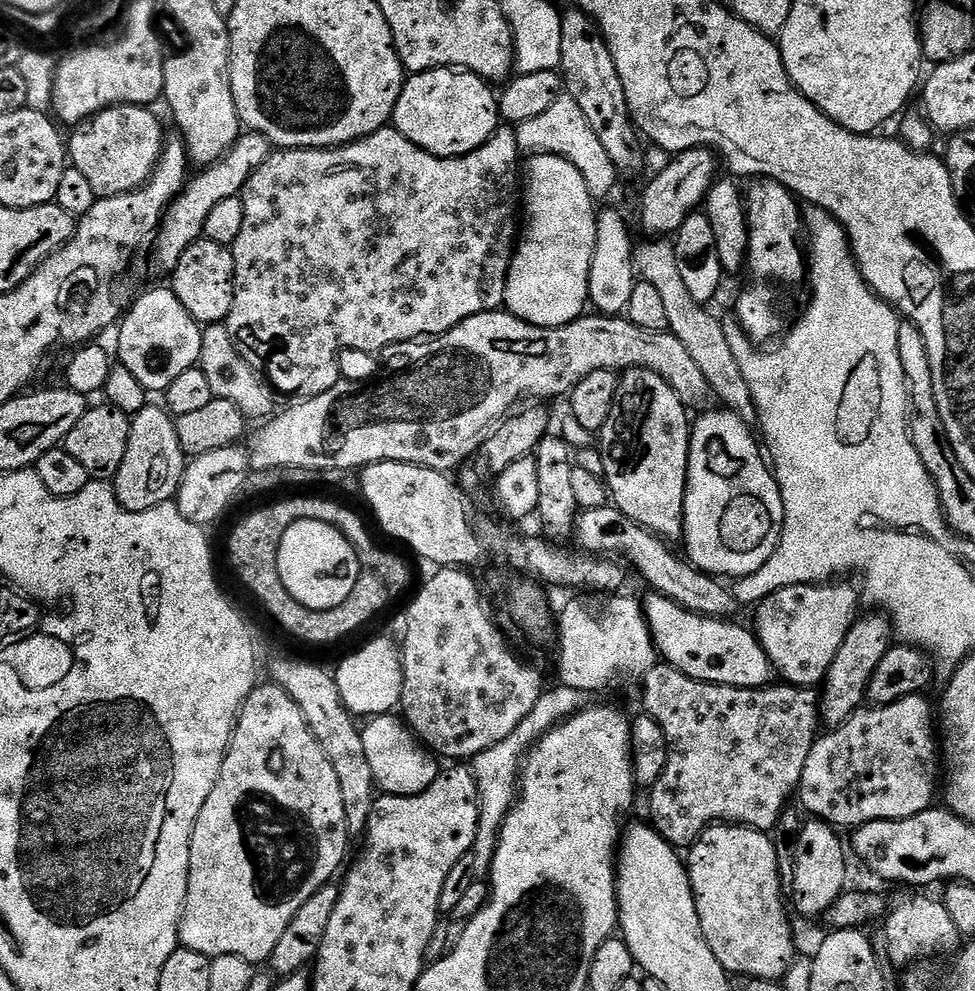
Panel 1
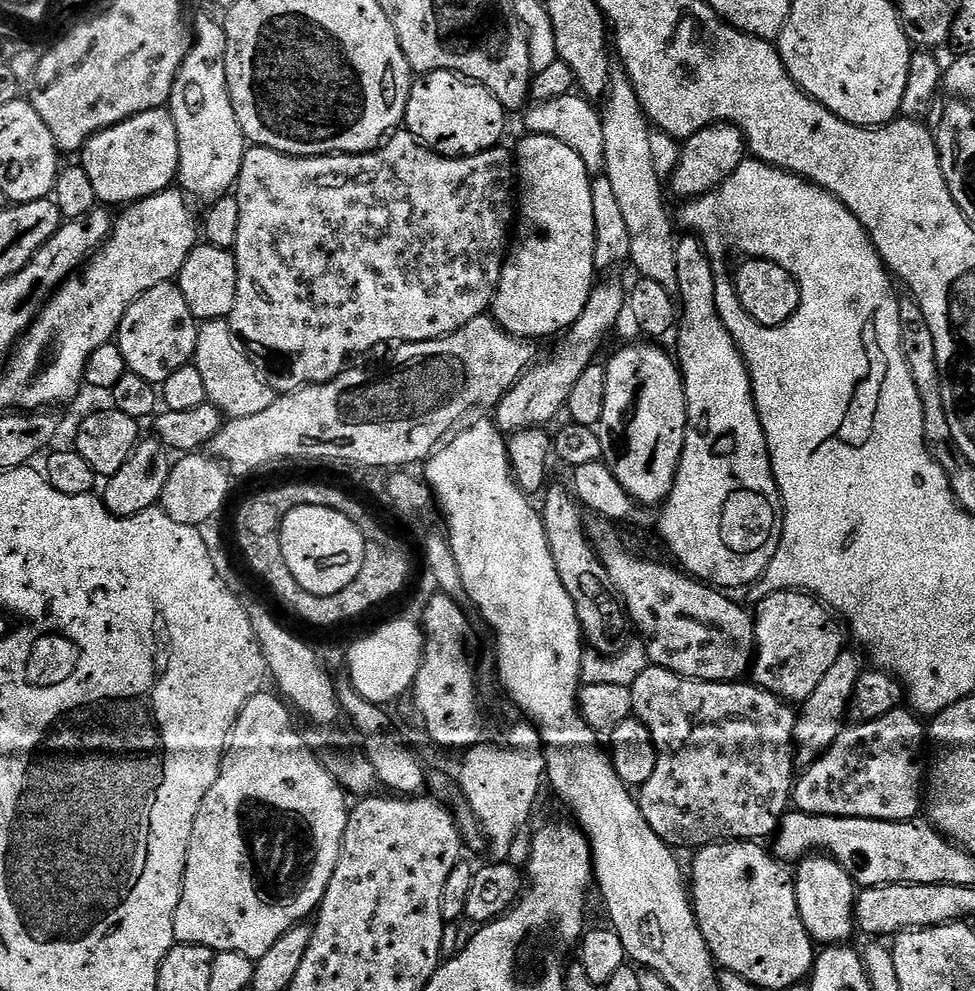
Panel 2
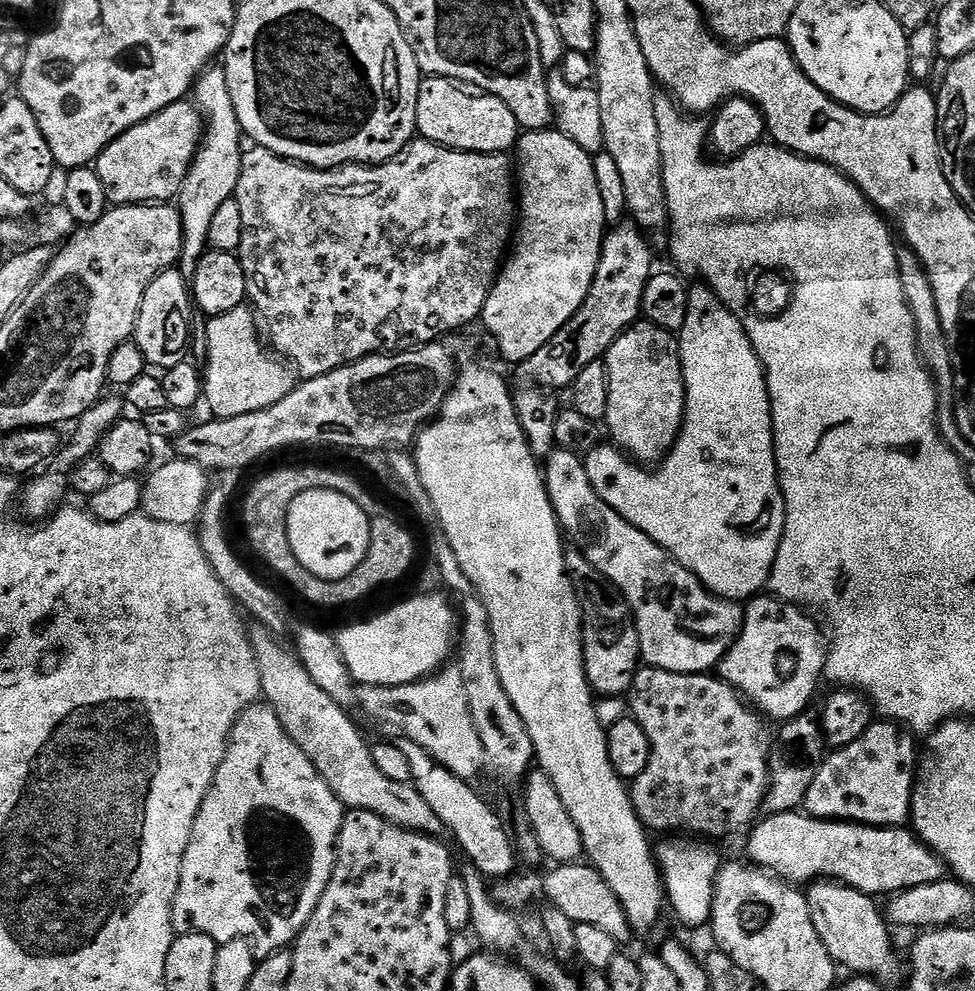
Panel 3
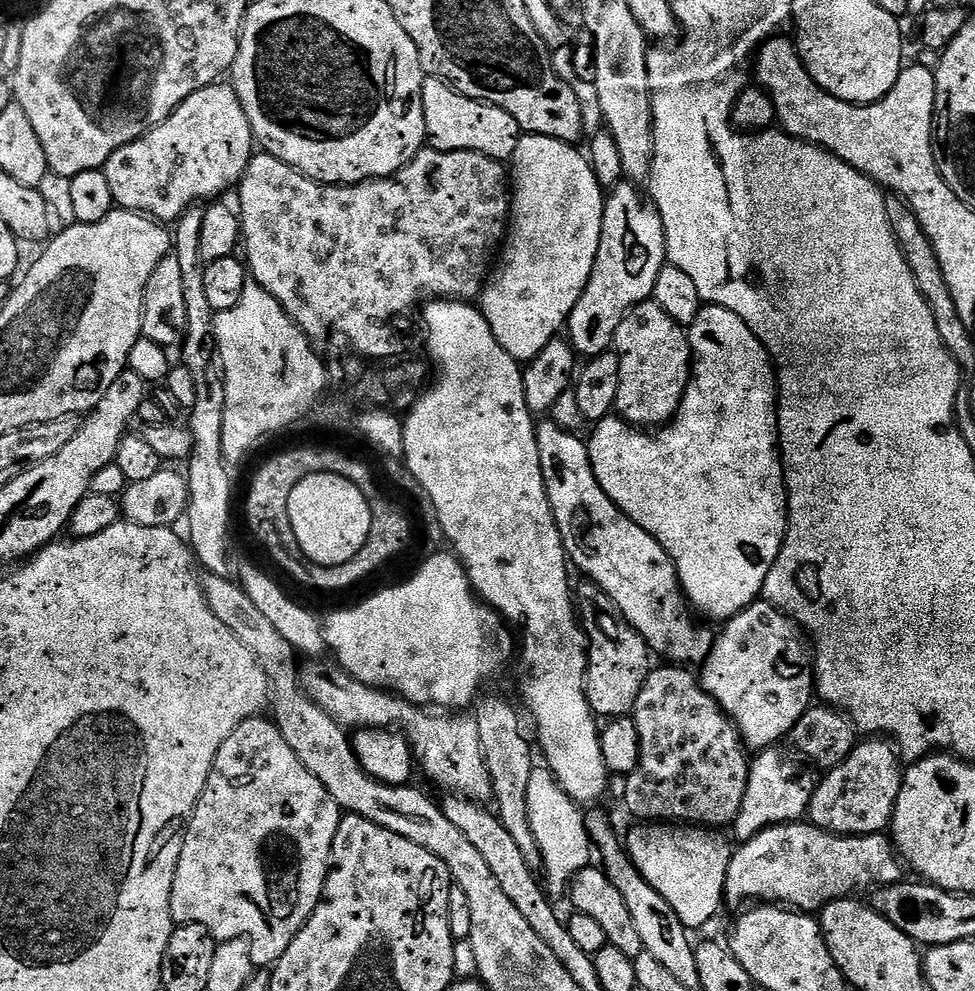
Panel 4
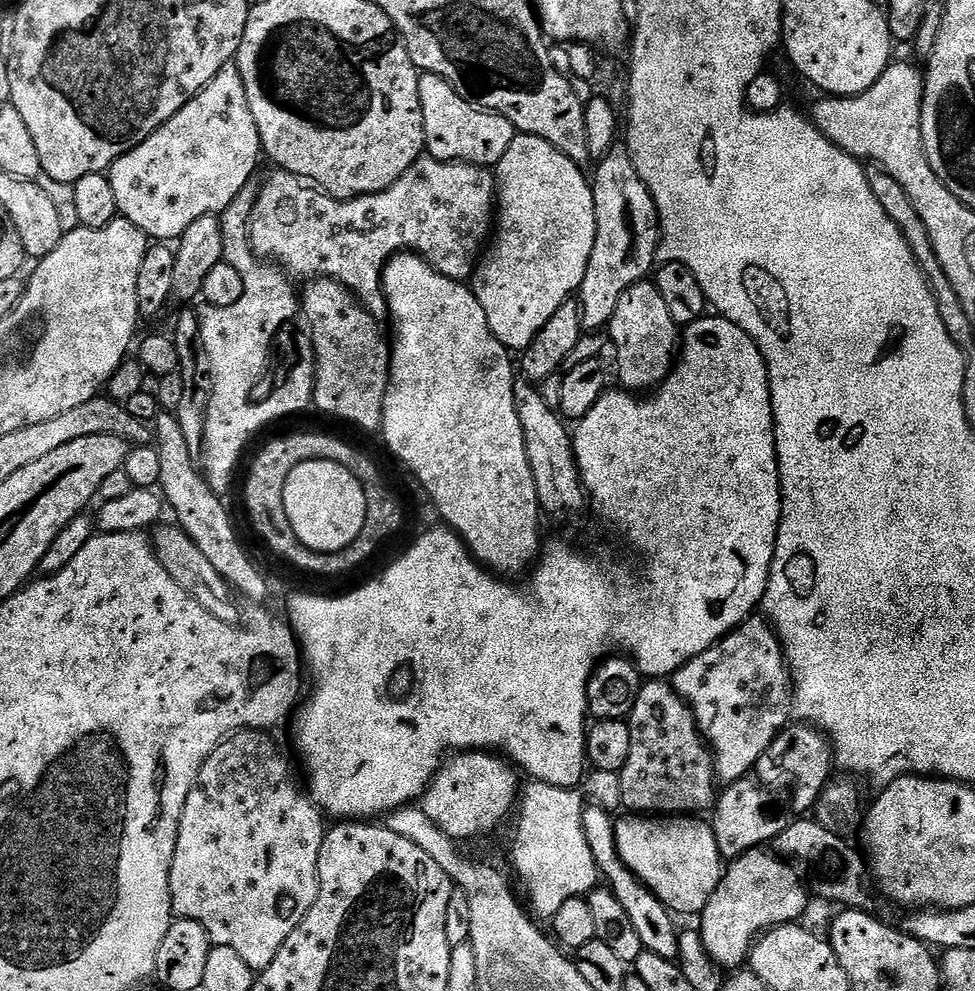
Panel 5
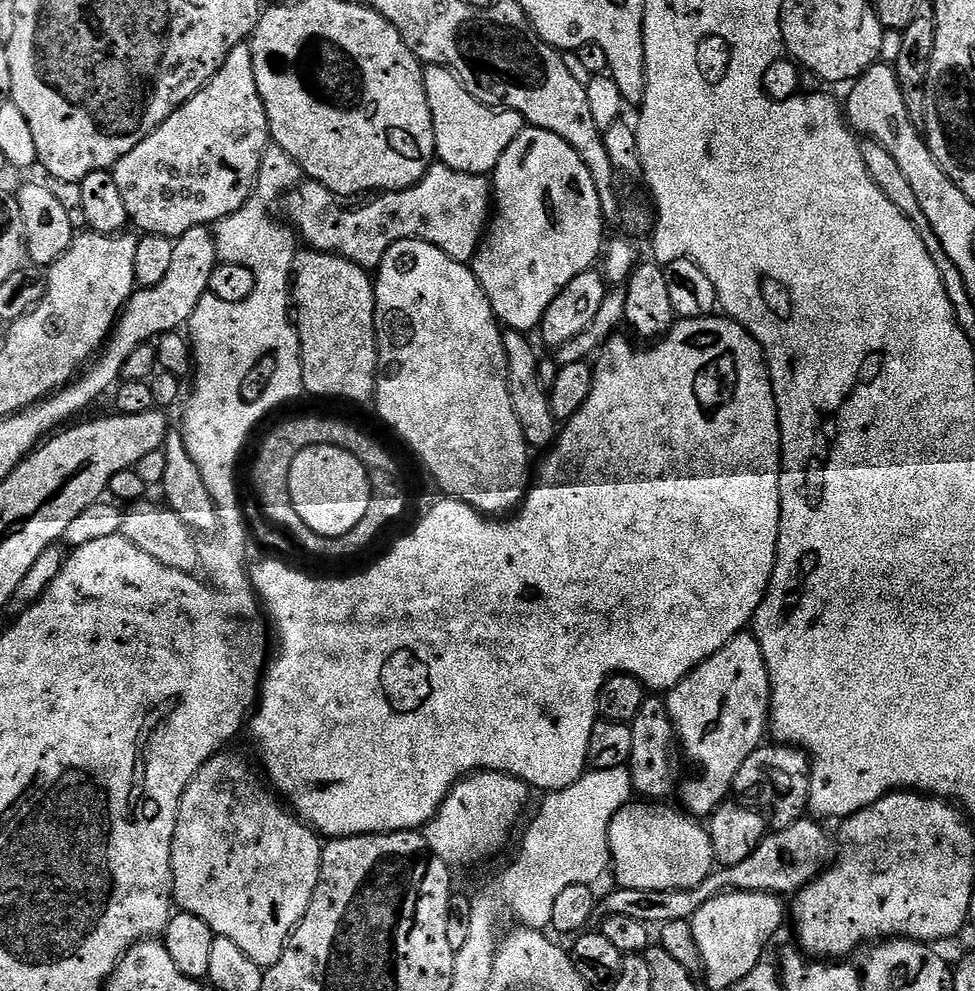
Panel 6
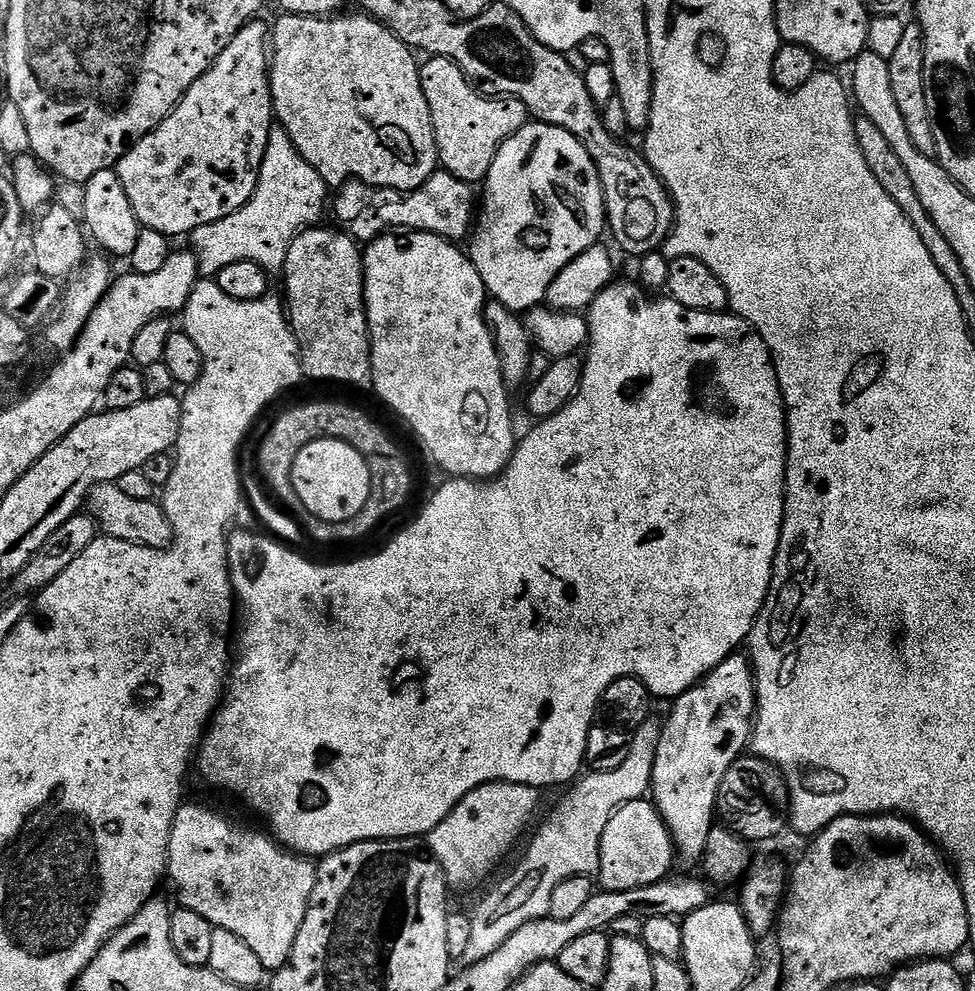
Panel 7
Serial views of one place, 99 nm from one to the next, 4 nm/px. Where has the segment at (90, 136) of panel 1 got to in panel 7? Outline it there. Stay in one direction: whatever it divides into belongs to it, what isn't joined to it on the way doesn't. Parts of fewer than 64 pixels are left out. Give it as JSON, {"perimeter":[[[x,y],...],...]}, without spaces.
{"perimeter":[[[257,18],[238,30],[230,46],[218,54],[210,70],[206,70],[206,74],[202,74],[202,78],[198,78],[190,90],[186,90],[179,106],[116,163],[115,170],[118,178],[122,178],[126,198],[130,198],[130,206],[134,206],[134,214],[143,227],[158,230],[169,238],[187,237],[198,230],[198,226],[210,226],[210,222],[218,222],[234,214],[246,206],[254,194],[270,130],[274,126],[272,91],[268,77],[270,28],[262,21],[263,19]]]}

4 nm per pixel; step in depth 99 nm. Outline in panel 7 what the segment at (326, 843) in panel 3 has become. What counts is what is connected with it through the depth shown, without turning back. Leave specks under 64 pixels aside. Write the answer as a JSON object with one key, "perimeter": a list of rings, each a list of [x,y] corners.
{"perimeter":[[[181,803],[172,823],[168,843],[167,875],[176,883],[179,903],[185,908],[202,914],[213,928],[230,930],[238,934],[266,970],[281,968],[290,958],[298,930],[306,918],[308,899],[316,885],[317,865],[283,846],[271,835],[247,832],[240,824],[227,820],[220,812],[211,812],[204,804]]]}

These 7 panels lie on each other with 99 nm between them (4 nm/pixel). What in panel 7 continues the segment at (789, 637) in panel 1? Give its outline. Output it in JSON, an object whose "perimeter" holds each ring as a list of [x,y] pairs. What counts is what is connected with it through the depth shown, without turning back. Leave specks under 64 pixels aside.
{"perimeter":[[[747,655],[727,656],[709,676],[675,697],[668,721],[663,721],[652,767],[650,799],[666,822],[677,857],[699,865],[710,830],[717,823],[716,799],[726,770],[745,755],[756,715],[756,678]]]}

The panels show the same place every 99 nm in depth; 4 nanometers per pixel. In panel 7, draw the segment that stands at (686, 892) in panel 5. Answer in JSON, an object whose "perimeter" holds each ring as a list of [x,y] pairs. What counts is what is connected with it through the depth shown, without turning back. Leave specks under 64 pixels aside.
{"perimeter":[[[648,798],[635,800],[619,808],[606,822],[600,847],[599,887],[606,892],[621,892],[657,884],[671,873],[668,871],[676,859],[676,845],[656,805]]]}

